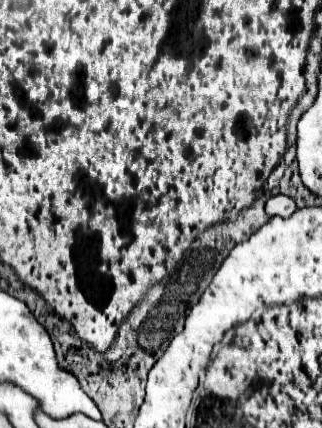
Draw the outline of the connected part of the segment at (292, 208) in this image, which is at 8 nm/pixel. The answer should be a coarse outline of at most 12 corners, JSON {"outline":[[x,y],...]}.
{"outline":[[284,194],[266,202],[268,216],[290,218],[296,202]]}

